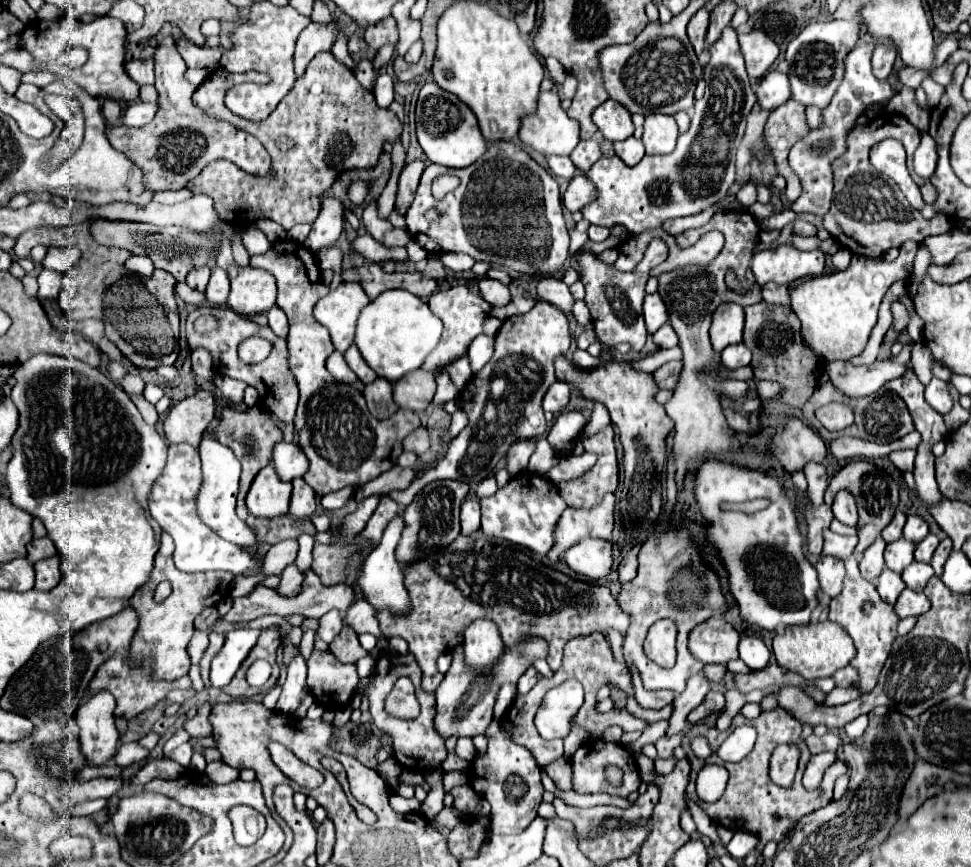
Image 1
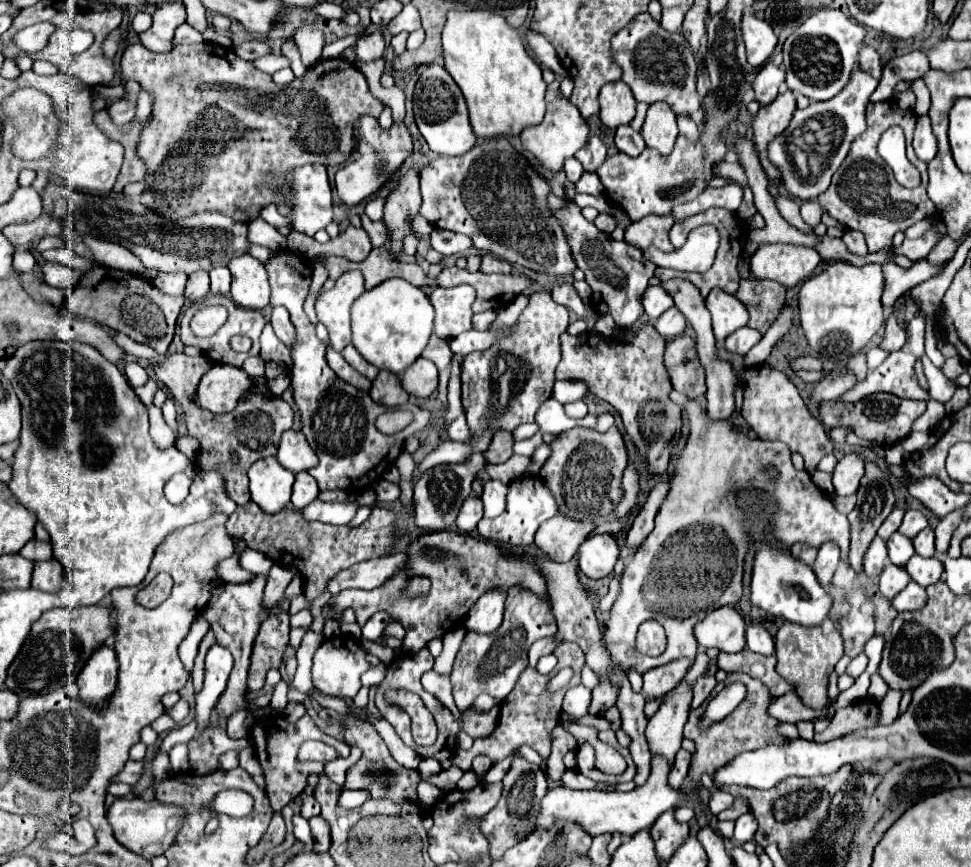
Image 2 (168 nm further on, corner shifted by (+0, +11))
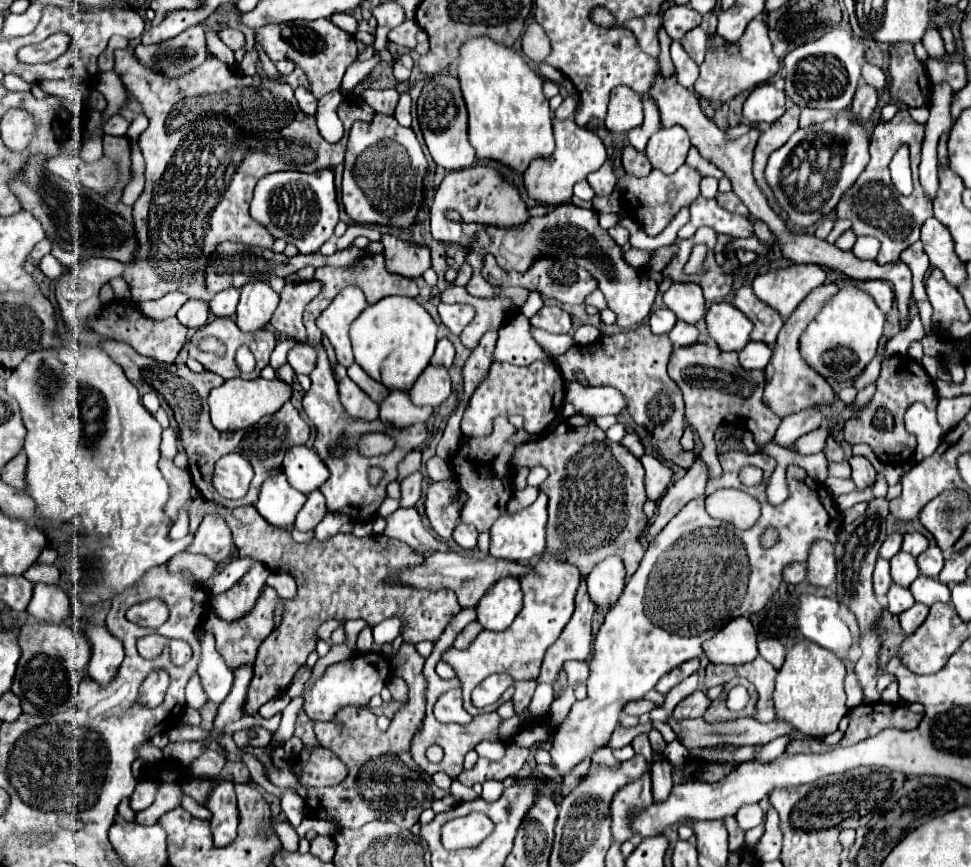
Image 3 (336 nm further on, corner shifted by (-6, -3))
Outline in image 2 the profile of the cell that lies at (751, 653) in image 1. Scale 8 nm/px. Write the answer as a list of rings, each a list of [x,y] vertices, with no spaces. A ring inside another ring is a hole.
[[[762,625],[746,629],[746,649],[760,655],[774,655],[774,639]]]

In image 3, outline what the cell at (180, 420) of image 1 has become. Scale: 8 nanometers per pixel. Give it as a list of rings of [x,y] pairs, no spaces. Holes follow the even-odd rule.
[[[262,377],[258,379],[230,379],[224,381],[224,385],[212,389],[208,405],[210,405],[210,417],[216,429],[220,431],[240,431],[250,425],[254,425],[260,417],[276,413],[286,401],[292,397],[292,385],[284,383],[282,379],[266,381]]]

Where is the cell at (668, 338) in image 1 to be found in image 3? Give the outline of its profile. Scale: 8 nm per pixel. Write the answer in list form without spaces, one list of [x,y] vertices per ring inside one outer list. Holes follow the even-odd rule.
[[[678,321],[668,335],[670,335],[674,347],[692,345],[692,343],[696,343],[696,339],[698,339],[698,327],[696,327],[696,325],[690,325],[690,323]]]

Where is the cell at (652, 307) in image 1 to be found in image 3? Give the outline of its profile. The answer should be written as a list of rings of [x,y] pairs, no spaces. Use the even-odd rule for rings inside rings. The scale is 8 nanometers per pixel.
[[[666,307],[656,309],[656,311],[650,315],[650,321],[648,321],[652,333],[656,333],[656,335],[668,333],[668,331],[674,327],[674,323],[676,323],[676,315],[674,315],[670,309],[666,309]]]

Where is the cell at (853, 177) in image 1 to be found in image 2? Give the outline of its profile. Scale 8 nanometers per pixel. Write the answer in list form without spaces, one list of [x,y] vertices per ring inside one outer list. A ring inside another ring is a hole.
[[[888,99],[882,103],[868,103],[866,109],[866,131],[852,143],[844,163],[840,169],[834,173],[830,187],[818,197],[818,203],[844,227],[862,231],[868,243],[870,253],[890,247],[892,237],[898,231],[906,231],[912,223],[922,221],[926,217],[936,215],[936,207],[926,195],[928,187],[928,173],[926,173],[926,163],[920,161],[912,149],[912,133],[916,127],[916,113],[914,111],[904,111],[898,107],[896,99]],[[898,125],[904,129],[906,141],[908,141],[908,159],[916,165],[916,169],[922,173],[922,183],[914,189],[906,189],[898,185],[898,181],[892,177],[890,169],[884,169],[884,161],[880,155],[876,155],[876,143],[882,131],[888,127]]]

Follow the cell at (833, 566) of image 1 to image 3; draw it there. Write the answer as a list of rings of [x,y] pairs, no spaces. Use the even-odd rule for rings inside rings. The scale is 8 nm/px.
[[[814,541],[808,551],[808,559],[804,561],[808,571],[808,581],[818,587],[826,589],[836,579],[836,559],[834,547],[830,541]]]

